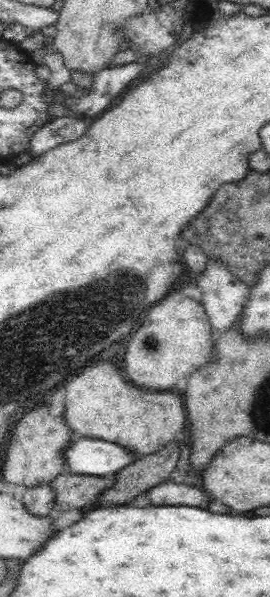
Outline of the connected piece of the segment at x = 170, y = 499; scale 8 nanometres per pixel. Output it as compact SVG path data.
M167 480L149 490L151 505L191 505L195 508L209 508L211 496L198 486Z

